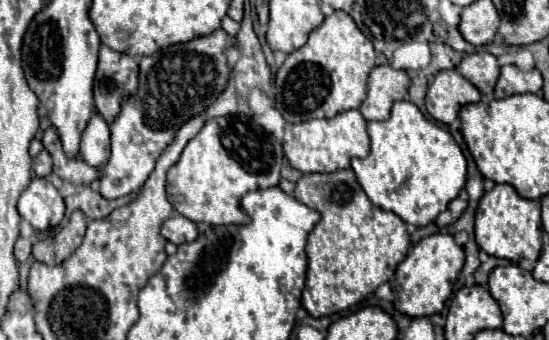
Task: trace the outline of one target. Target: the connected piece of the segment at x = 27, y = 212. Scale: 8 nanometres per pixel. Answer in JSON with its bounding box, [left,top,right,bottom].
[17,178,65,232]

